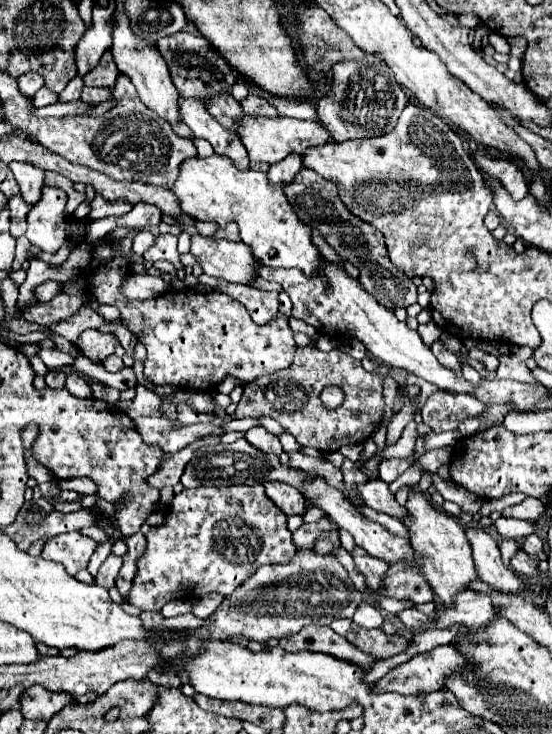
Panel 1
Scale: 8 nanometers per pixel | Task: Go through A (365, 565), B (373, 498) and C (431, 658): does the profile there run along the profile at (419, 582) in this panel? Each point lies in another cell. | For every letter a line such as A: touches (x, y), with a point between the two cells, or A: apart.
A: touches (382, 578)
B: apart
C: apart

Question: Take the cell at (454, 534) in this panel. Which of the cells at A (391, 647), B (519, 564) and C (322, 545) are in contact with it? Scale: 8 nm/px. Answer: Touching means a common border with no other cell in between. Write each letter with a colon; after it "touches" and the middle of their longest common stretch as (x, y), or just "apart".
A: apart
B: apart
C: apart

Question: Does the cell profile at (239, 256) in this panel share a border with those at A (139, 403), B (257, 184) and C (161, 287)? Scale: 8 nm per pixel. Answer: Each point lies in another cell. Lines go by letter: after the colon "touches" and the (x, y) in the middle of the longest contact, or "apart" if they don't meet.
A: apart
B: touches (250, 251)
C: apart

